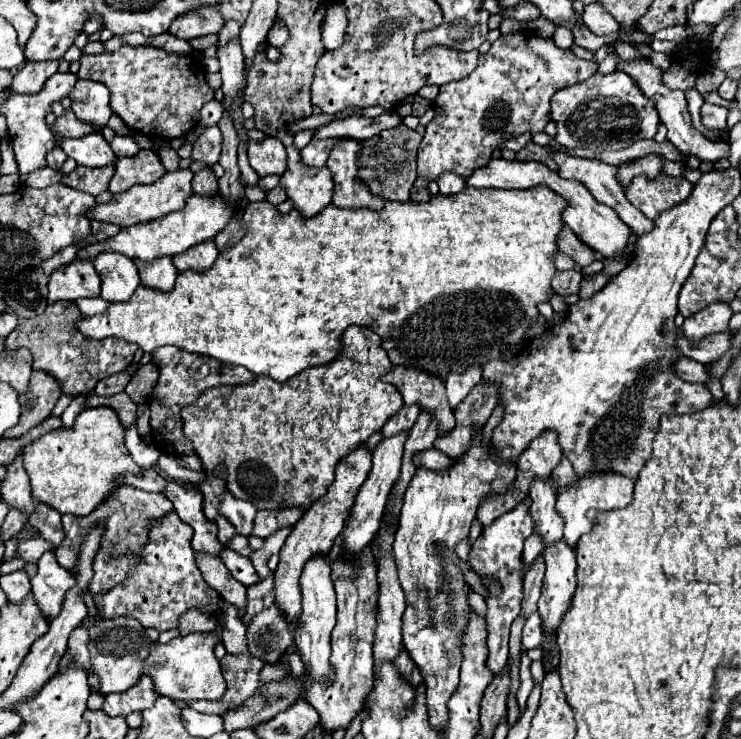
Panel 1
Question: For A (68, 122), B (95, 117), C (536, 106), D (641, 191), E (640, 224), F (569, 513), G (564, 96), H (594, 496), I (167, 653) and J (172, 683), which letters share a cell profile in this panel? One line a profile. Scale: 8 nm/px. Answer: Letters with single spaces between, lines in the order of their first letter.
A
B
C
D
E
F H
G
I J

